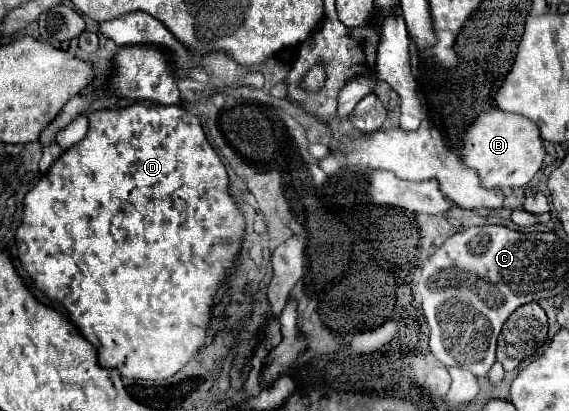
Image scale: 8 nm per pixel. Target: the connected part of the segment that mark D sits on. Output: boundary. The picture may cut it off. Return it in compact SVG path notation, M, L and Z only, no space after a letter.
M138 101L122 109L102 109L88 115L88 133L74 147L66 149L58 161L36 181L36 185L24 197L22 223L16 229L18 259L30 281L40 289L46 299L64 307L70 321L80 329L80 333L98 349L100 365L118 369L124 377L132 379L166 379L172 377L182 365L200 349L206 337L206 325L210 321L212 295L222 283L226 271L232 267L240 241L244 235L244 217L238 203L228 193L226 167L220 161L214 147L208 143L200 119L180 105L160 105L152 101Z

